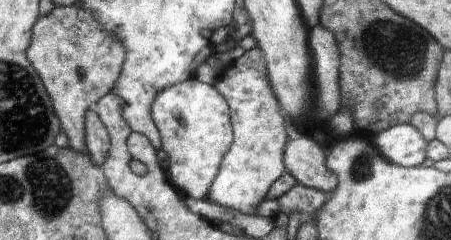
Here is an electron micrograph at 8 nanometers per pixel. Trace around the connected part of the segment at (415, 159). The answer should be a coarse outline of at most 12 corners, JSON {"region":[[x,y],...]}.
{"region":[[410,123],[372,136],[382,156],[420,166],[429,141]]}

